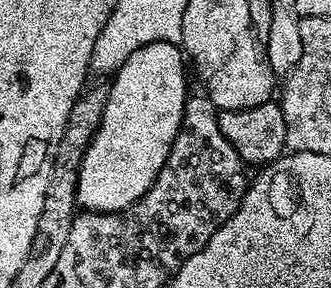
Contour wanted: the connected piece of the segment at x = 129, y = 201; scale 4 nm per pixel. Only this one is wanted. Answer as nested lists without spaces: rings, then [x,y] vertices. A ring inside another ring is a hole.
[[[163,40],[152,42],[152,44],[154,48],[158,48],[158,52],[154,52],[154,56],[162,56],[162,64],[142,64],[142,51],[136,50],[138,56],[131,54],[134,60],[129,57],[124,62],[126,80],[122,80],[122,76],[119,76],[117,72],[113,73],[112,83],[109,85],[109,88],[114,91],[114,100],[108,100],[110,112],[104,112],[102,115],[100,126],[94,133],[92,142],[86,147],[82,165],[78,168],[78,203],[85,211],[122,212],[128,206],[136,203],[154,184],[154,179],[160,174],[170,153],[170,148],[174,144],[177,132],[154,132],[154,136],[150,136],[150,132],[146,132],[146,128],[138,128],[138,120],[142,120],[142,116],[146,116],[146,112],[178,112],[178,108],[184,110],[188,99],[188,91],[186,92],[187,61],[174,64],[174,60],[179,60],[184,56],[183,49],[179,48],[174,52],[178,45],[169,44]],[[166,56],[174,56],[174,60],[170,60],[170,64],[166,64]],[[138,68],[142,68],[142,72],[146,72],[146,80],[142,80],[142,72],[138,72]],[[150,92],[154,92],[154,100],[150,100]]]

